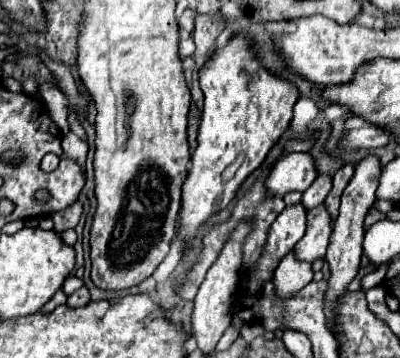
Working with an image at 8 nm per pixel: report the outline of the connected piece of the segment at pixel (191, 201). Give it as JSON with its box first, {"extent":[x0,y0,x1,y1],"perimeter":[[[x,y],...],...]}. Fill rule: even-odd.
{"extent":[178,35,298,253],"perimeter":[[[244,35],[232,37],[224,49],[216,51],[206,61],[206,65],[200,69],[200,87],[204,91],[204,111],[202,111],[202,119],[200,119],[198,147],[190,159],[190,169],[188,169],[186,181],[182,185],[182,207],[180,207],[180,215],[178,215],[180,217],[178,229],[180,229],[182,241],[184,241],[182,253],[186,253],[192,247],[198,227],[202,227],[212,215],[226,209],[230,205],[230,201],[236,197],[236,193],[238,193],[240,185],[246,181],[246,177],[262,165],[268,151],[278,143],[280,135],[288,129],[290,119],[292,119],[292,107],[298,101],[298,91],[294,85],[272,77],[266,69],[260,67],[256,57],[250,53],[248,41],[244,39]],[[240,153],[246,155],[244,163],[236,169],[236,173],[230,181],[222,181],[222,171],[230,163],[234,163],[234,159]]]}

